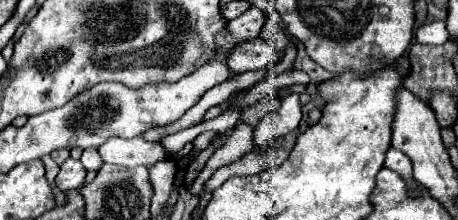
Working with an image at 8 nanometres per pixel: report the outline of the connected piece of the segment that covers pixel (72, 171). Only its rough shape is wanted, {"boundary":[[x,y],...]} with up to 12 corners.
{"boundary":[[68,158],[60,166],[56,186],[62,192],[84,186],[86,168]]}

